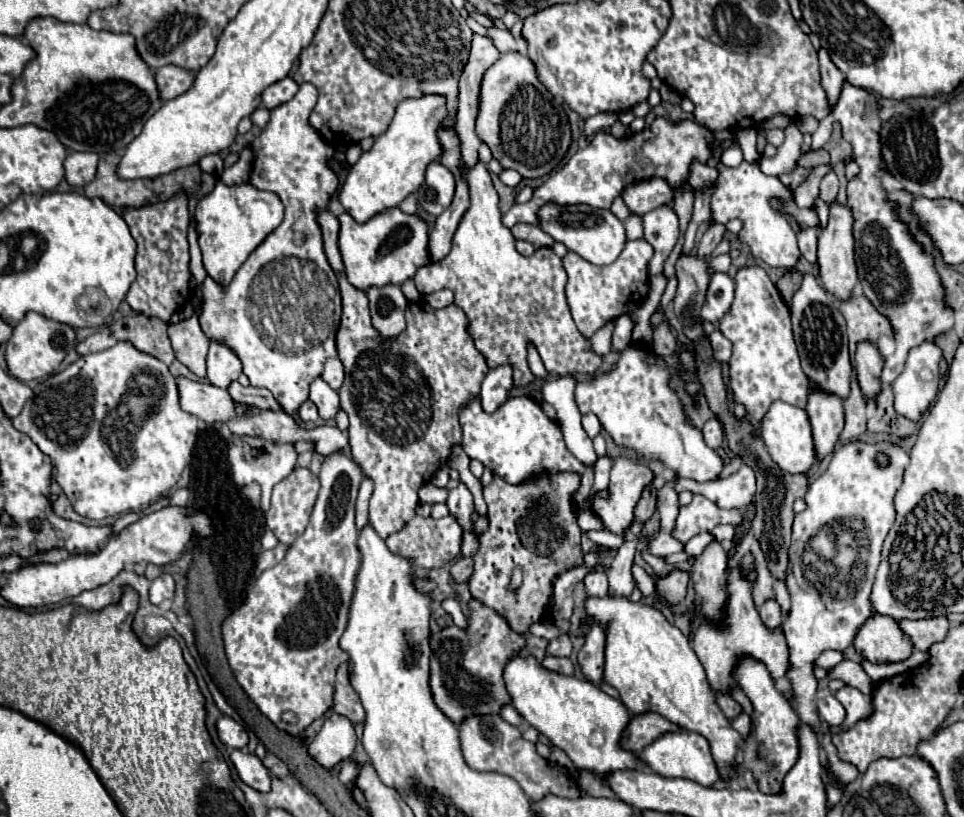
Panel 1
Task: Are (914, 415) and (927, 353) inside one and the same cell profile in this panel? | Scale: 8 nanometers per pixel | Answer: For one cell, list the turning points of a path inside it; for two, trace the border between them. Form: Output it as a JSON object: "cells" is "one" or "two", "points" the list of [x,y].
{"cells":"one","points":[[909,374]]}

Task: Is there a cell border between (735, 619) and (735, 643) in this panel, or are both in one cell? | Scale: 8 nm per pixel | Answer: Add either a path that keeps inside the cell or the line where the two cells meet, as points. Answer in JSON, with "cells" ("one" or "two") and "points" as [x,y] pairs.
{"cells":"one","points":[[738,631]]}

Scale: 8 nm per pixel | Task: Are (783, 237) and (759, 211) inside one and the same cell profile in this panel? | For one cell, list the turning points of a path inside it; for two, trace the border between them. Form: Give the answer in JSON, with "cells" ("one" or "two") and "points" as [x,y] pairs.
{"cells":"one","points":[[763,229]]}

